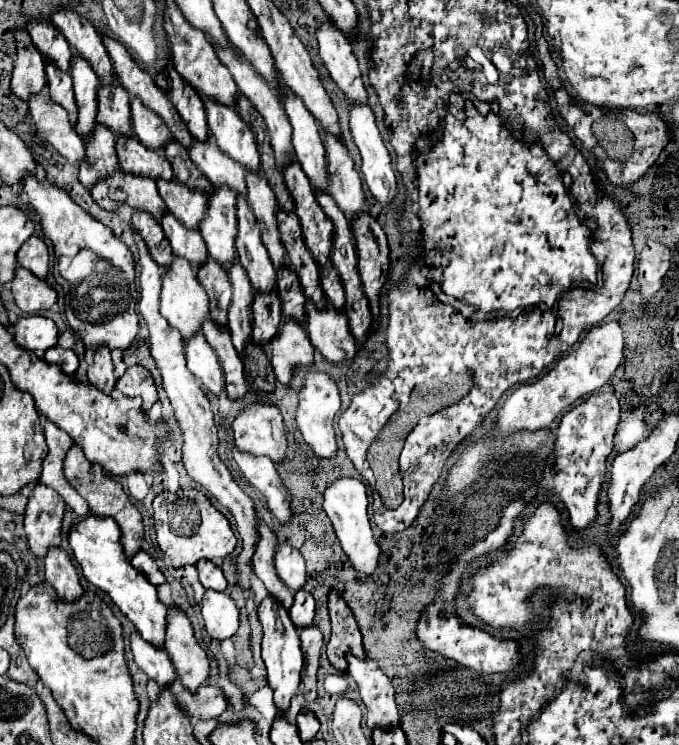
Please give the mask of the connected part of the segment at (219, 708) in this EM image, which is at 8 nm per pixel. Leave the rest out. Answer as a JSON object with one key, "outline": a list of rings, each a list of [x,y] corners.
{"outline":[[[202,685],[198,691],[200,691],[198,695],[192,695],[190,691],[184,689],[182,693],[176,695],[176,703],[180,705],[180,709],[184,713],[188,713],[188,717],[214,719],[226,711],[228,701],[224,699],[220,689],[216,689],[212,685]]]}

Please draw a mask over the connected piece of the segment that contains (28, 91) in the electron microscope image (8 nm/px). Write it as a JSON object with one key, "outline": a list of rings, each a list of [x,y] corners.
{"outline":[[[20,29],[16,33],[16,51],[18,59],[14,63],[14,73],[12,73],[12,91],[16,97],[26,101],[28,95],[40,93],[46,85],[44,57],[34,47],[26,29]]]}

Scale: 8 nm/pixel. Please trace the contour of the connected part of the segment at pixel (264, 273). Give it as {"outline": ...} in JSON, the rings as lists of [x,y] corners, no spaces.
{"outline":[[[238,197],[236,209],[238,209],[236,211],[236,217],[238,217],[236,253],[248,273],[252,287],[256,291],[268,291],[276,285],[276,269],[270,261],[266,247],[260,241],[258,221],[256,221],[246,197]]]}

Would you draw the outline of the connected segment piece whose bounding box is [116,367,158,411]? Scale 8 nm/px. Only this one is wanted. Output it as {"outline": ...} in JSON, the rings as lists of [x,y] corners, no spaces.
{"outline":[[[128,367],[126,373],[116,381],[116,389],[126,397],[142,397],[142,409],[150,409],[158,401],[156,385],[148,369]]]}

